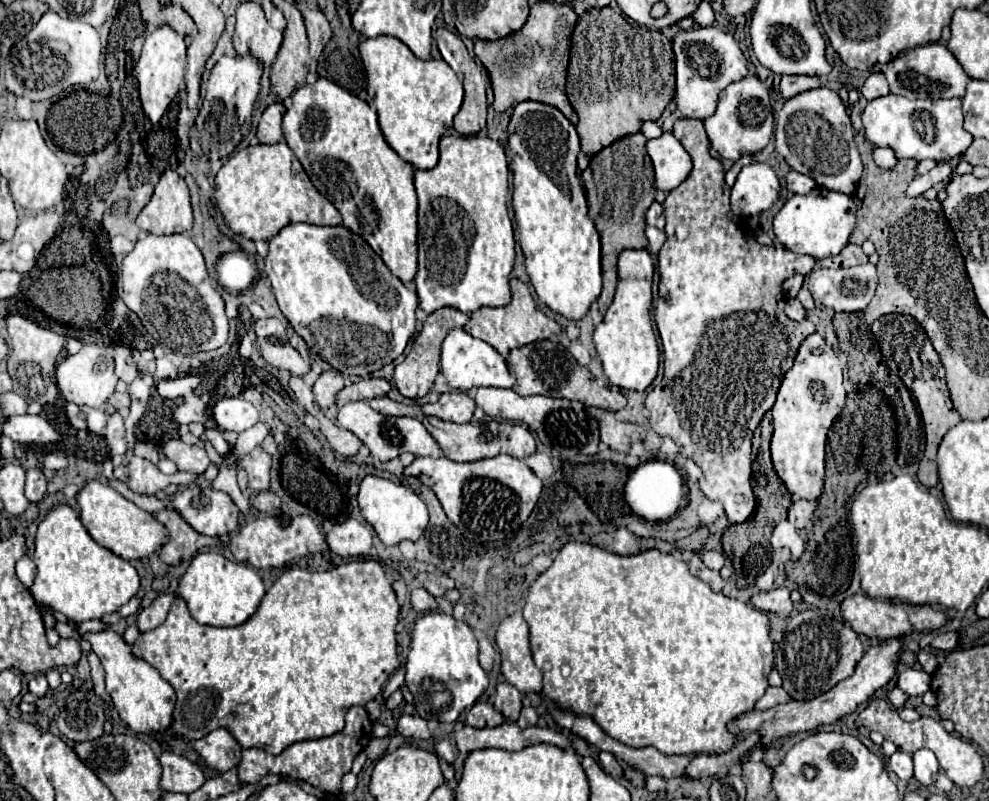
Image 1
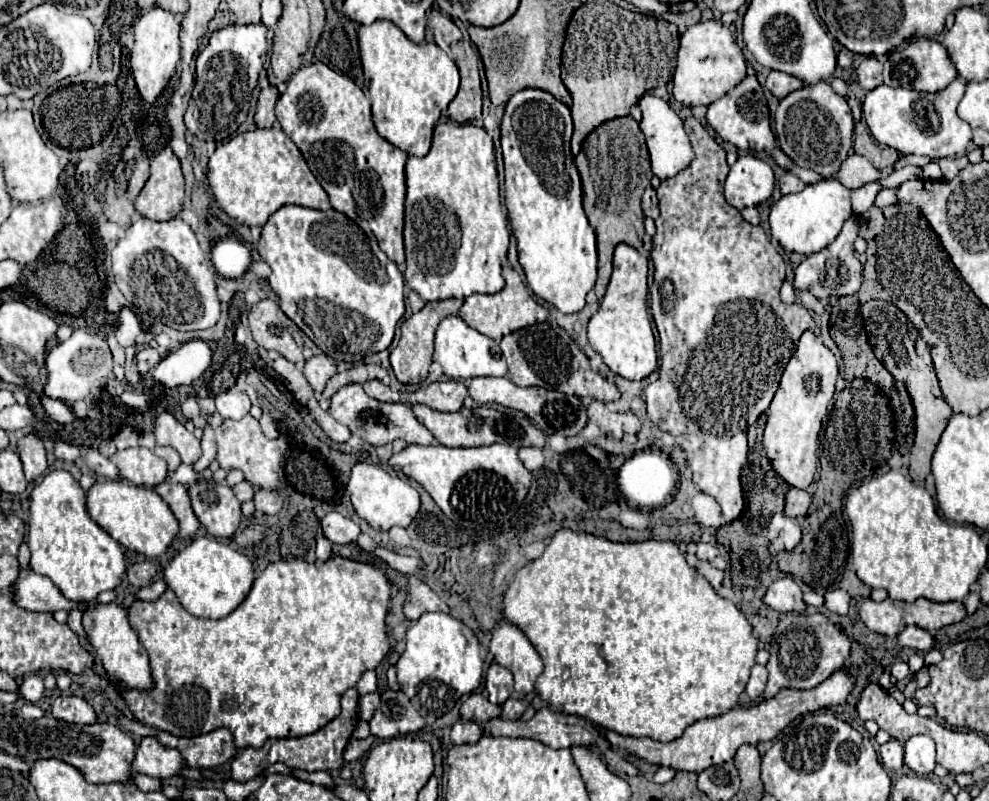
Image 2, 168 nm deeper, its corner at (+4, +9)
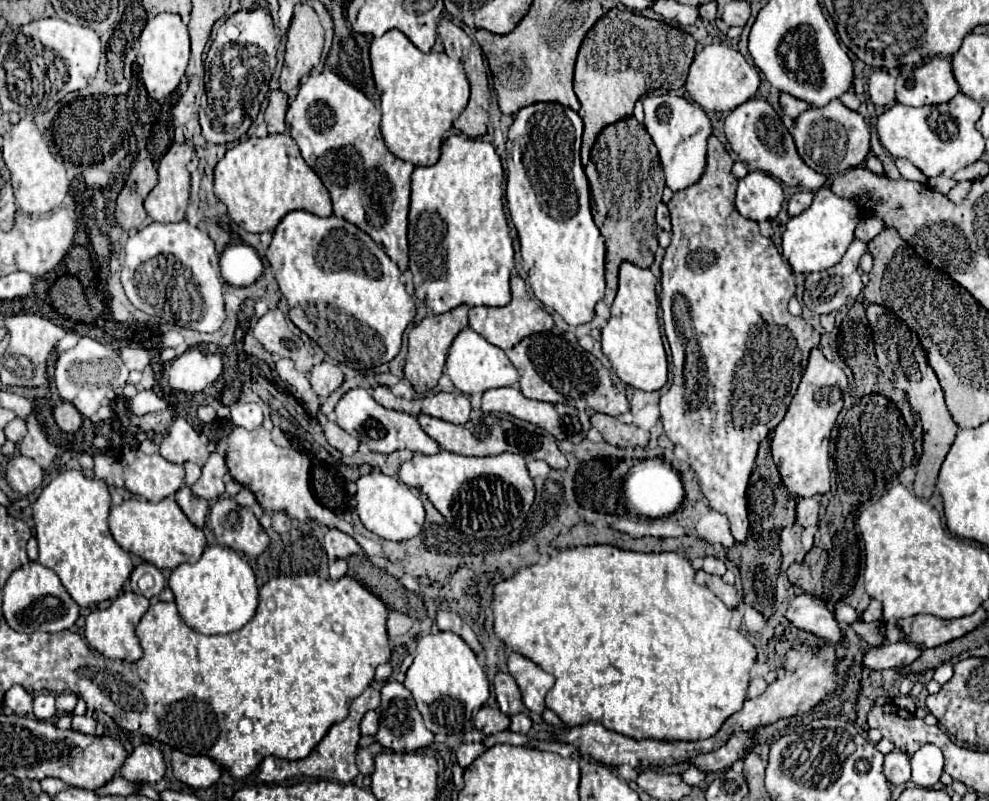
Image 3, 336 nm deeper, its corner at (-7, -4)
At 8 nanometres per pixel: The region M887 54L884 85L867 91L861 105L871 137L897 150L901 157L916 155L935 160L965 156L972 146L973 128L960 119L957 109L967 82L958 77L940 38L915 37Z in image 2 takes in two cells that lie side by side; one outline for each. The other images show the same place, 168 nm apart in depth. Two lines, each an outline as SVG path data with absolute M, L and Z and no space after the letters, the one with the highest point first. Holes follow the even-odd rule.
M915 37L904 46L892 49L887 54L888 60L883 64L884 85L935 93L944 90L952 80L958 77L958 72L950 61L940 38Z
M960 77L952 80L941 92L929 93L918 92L918 90L910 90L902 87L891 87L888 85L880 85L874 90L867 91L862 102L863 121L866 122L871 137L877 143L885 144L885 146L897 150L901 157L916 155L927 156L930 159L949 158L955 156L965 156L972 146L973 128L970 127L965 120L961 120L957 114L958 105L964 97L967 82Z

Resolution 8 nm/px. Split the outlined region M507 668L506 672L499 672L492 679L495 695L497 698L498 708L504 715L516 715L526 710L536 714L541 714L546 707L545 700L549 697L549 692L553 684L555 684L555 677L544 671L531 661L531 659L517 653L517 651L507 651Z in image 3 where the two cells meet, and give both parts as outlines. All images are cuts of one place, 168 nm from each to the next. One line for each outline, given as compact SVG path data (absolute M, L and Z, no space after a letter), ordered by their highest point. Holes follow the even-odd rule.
M509 650L507 656L507 671L521 690L524 707L529 712L541 714L551 687L555 684L555 677L517 651Z
M499 672L492 679L498 708L504 715L516 715L526 711L523 704L521 690L513 676L506 672Z

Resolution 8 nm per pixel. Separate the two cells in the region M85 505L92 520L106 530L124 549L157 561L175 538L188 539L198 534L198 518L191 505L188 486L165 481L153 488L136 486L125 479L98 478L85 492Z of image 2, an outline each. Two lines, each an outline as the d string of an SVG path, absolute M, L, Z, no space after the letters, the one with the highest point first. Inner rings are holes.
M98 478L85 492L85 505L92 520L106 530L124 549L143 554L157 561L178 538L180 526L168 502L156 492L155 487L136 486L125 479Z
M165 481L155 486L156 492L168 502L170 510L178 519L180 530L178 538L188 539L198 534L198 518L191 505L188 486L185 484Z

